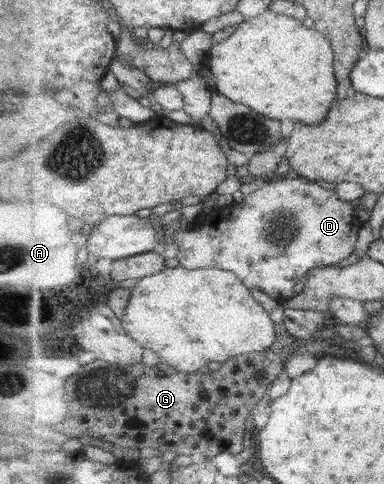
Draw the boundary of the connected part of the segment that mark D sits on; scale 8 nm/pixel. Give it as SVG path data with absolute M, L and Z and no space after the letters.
M297 177L261 182L259 189L245 195L242 202L214 208L208 214L200 213L191 222L175 224L169 233L170 240L178 244L177 260L180 266L234 272L248 289L260 289L283 304L295 296L296 283L311 269L336 265L354 253L362 224L363 221L356 216L356 206L343 200L336 189Z

